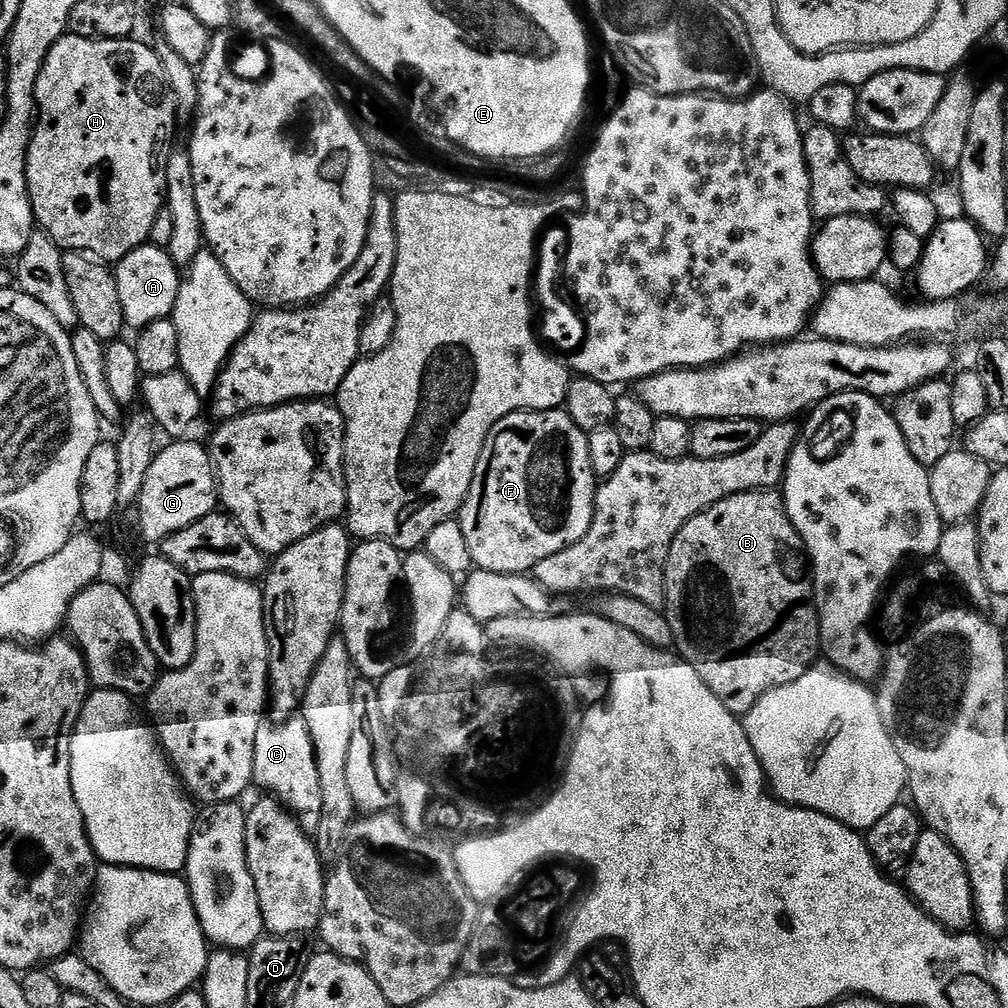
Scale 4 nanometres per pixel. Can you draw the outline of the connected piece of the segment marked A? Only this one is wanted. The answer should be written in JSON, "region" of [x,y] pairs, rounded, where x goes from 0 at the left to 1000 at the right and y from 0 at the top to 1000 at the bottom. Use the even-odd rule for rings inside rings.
{"region":[[[150,240],[143,242],[122,254],[114,263],[113,269],[117,296],[121,296],[123,319],[128,326],[138,327],[147,321],[170,314],[177,300],[181,270],[164,247]]]}

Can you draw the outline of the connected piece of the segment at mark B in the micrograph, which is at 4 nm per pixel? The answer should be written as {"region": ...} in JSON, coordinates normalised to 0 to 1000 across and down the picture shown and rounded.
{"region":[[[770,486],[737,488],[736,490],[728,490],[724,494],[716,494],[716,498],[712,498],[708,502],[701,504],[701,506],[698,508],[692,509],[692,511],[688,514],[685,514],[685,518],[681,518],[681,522],[677,522],[677,526],[673,526],[673,530],[669,533],[669,535],[667,535],[663,557],[659,560],[659,602],[657,606],[659,612],[661,612],[661,614],[663,614],[665,617],[665,625],[669,629],[670,646],[673,648],[674,654],[678,655],[680,659],[684,659],[684,661],[688,663],[688,665],[692,669],[692,673],[696,673],[696,677],[700,677],[700,681],[706,686],[708,692],[712,692],[712,696],[716,696],[716,700],[720,700],[720,704],[724,704],[724,708],[731,712],[737,712],[739,708],[742,707],[742,705],[745,704],[748,699],[750,699],[752,692],[756,692],[756,688],[760,688],[762,687],[763,683],[780,681],[784,677],[788,677],[792,673],[796,673],[796,669],[803,667],[803,665],[811,658],[812,648],[814,646],[813,613],[810,610],[810,596],[808,594],[808,584],[804,574],[804,567],[800,563],[800,556],[796,551],[795,545],[791,543],[793,540],[794,531],[791,530],[791,528],[788,526],[788,522],[782,516],[782,507],[778,505],[778,493],[773,487]]]}

